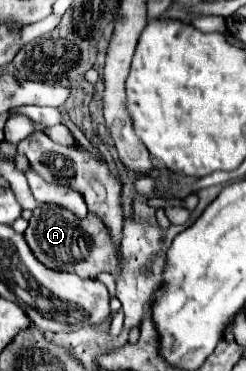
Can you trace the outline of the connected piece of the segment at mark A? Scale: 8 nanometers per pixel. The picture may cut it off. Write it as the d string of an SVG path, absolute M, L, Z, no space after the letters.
M39 205L33 211L27 231L23 233L33 255L49 269L75 273L83 279L91 279L101 271L119 273L121 271L121 255L115 251L107 227L95 215L87 215L85 219L77 219L69 211L57 205Z

